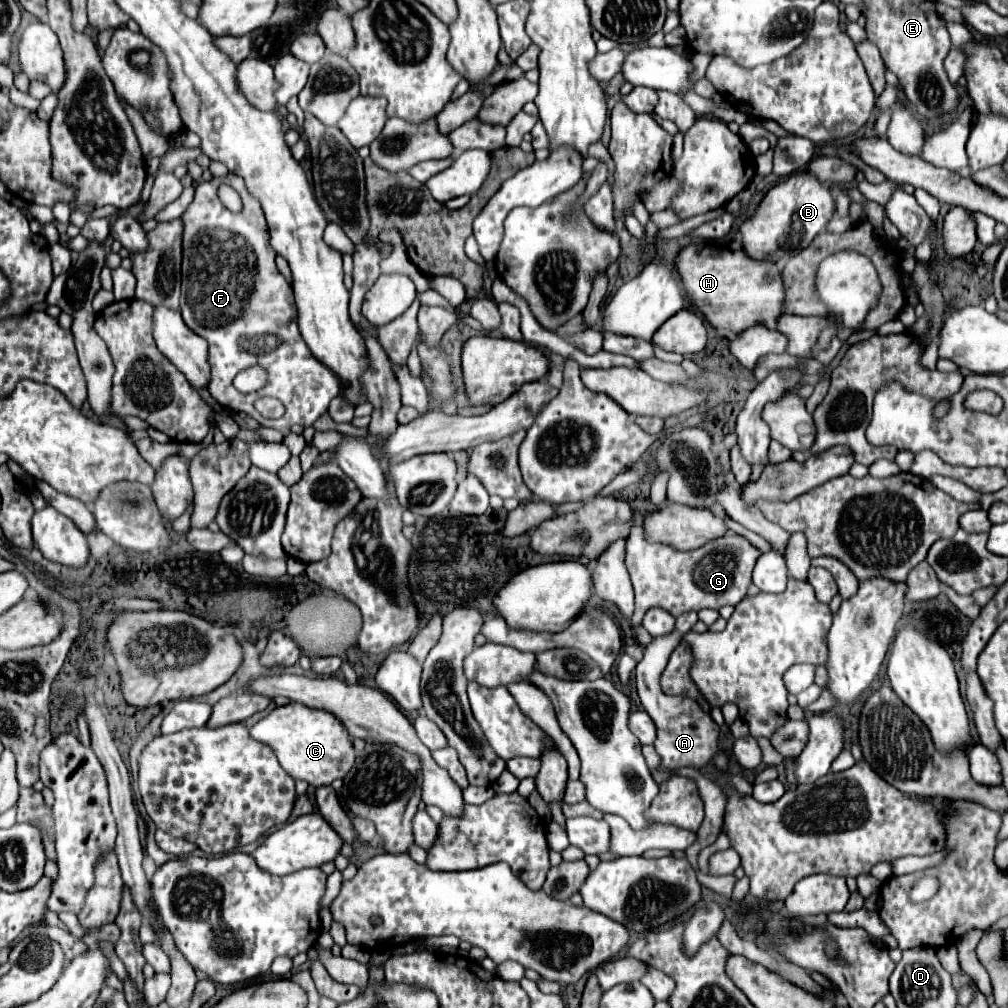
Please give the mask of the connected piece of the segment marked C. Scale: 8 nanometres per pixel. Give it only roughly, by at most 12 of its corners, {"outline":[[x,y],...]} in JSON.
{"outline":[[303,704],[251,730],[293,780],[329,786],[355,750],[343,724]]}

